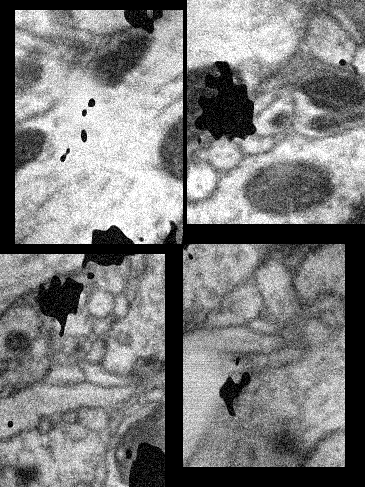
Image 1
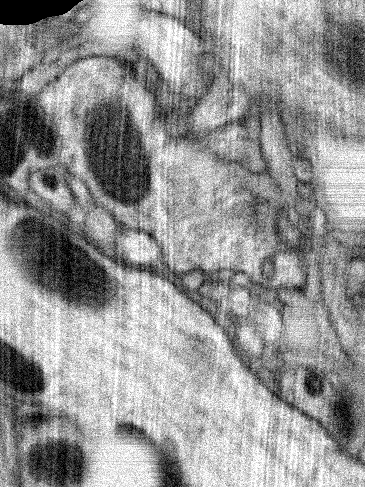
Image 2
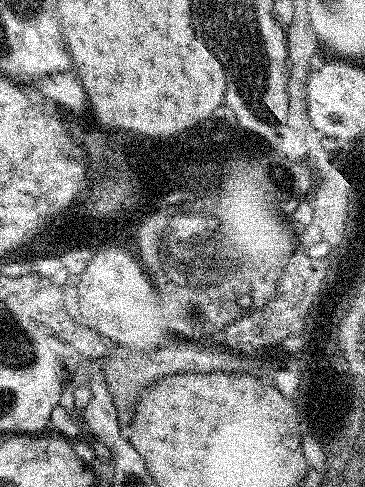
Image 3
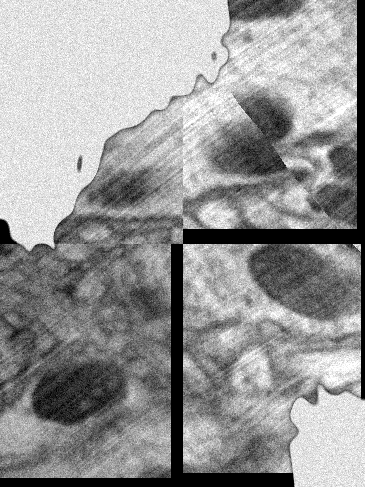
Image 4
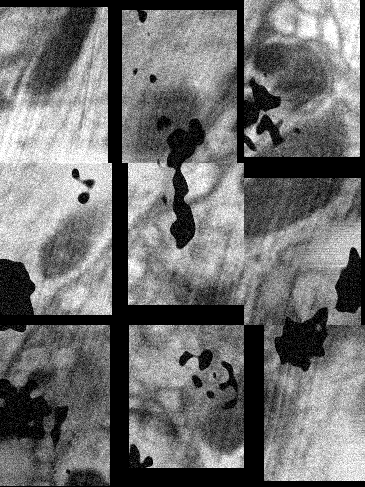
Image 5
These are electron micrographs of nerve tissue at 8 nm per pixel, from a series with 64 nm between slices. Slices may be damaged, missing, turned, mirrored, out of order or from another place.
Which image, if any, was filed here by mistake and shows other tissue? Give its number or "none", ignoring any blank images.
3

